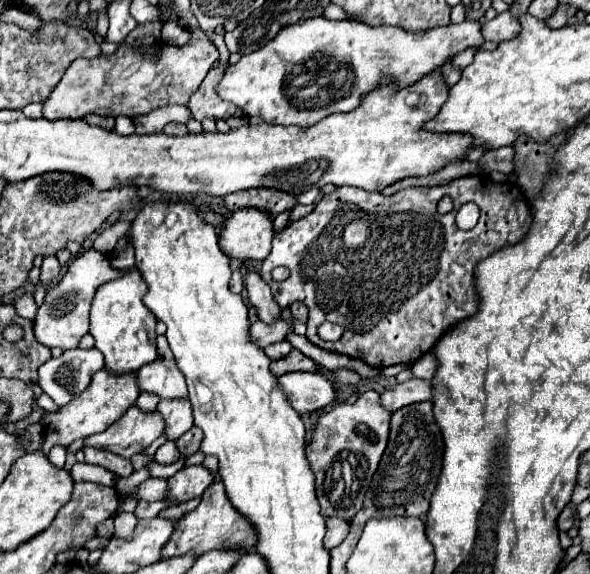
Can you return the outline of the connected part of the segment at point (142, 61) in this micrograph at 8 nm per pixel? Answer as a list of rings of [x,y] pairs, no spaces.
[[[201,29],[191,33],[191,41],[183,47],[163,45],[161,57],[147,57],[137,53],[135,47],[125,43],[119,45],[113,55],[99,55],[97,59],[75,59],[65,71],[59,85],[53,89],[49,99],[43,103],[45,119],[81,119],[87,113],[93,113],[95,107],[111,109],[113,117],[117,115],[143,115],[153,109],[159,109],[169,103],[185,105],[189,97],[197,91],[207,71],[219,59],[217,47],[207,39]]]

